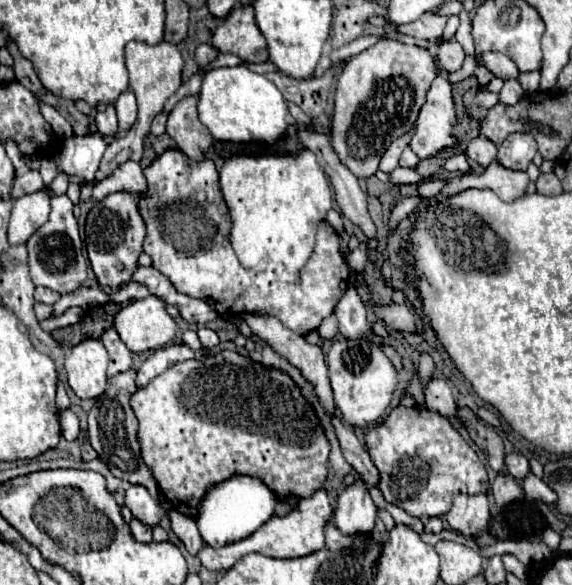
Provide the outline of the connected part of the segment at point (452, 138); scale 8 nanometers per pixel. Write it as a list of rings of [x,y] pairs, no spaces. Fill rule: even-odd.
[[[443,76],[435,78],[431,84],[427,102],[423,104],[417,124],[415,136],[411,138],[411,150],[423,160],[435,156],[445,148],[455,148],[461,138],[453,134],[457,126],[457,112],[451,92],[451,82]]]

